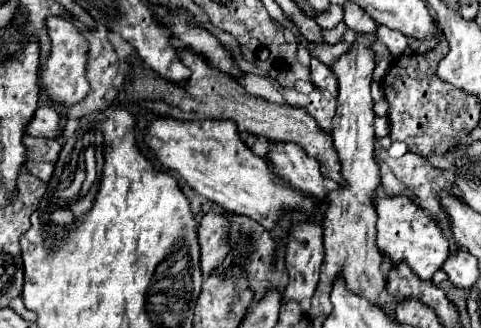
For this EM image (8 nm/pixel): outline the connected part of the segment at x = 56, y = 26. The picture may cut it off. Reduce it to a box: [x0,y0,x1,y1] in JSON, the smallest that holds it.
[41,16,89,106]

